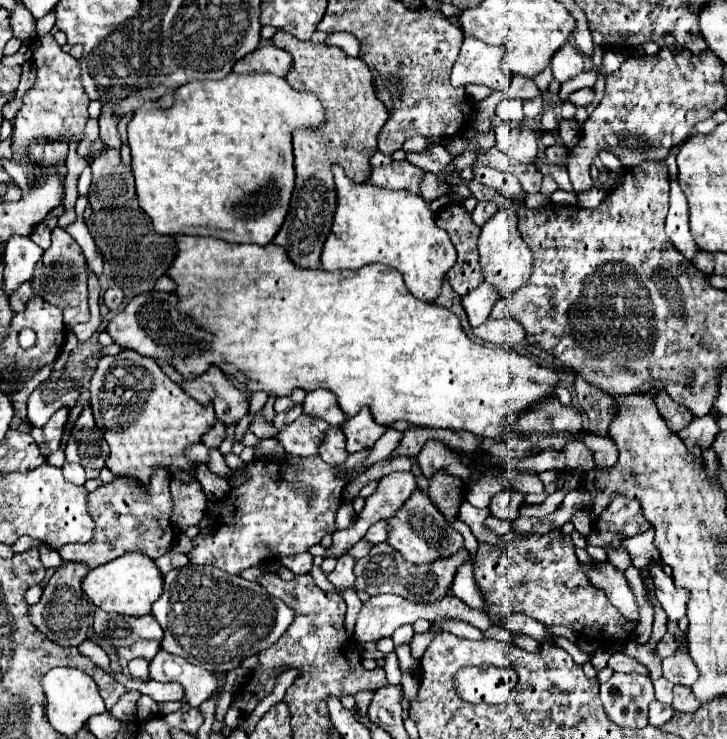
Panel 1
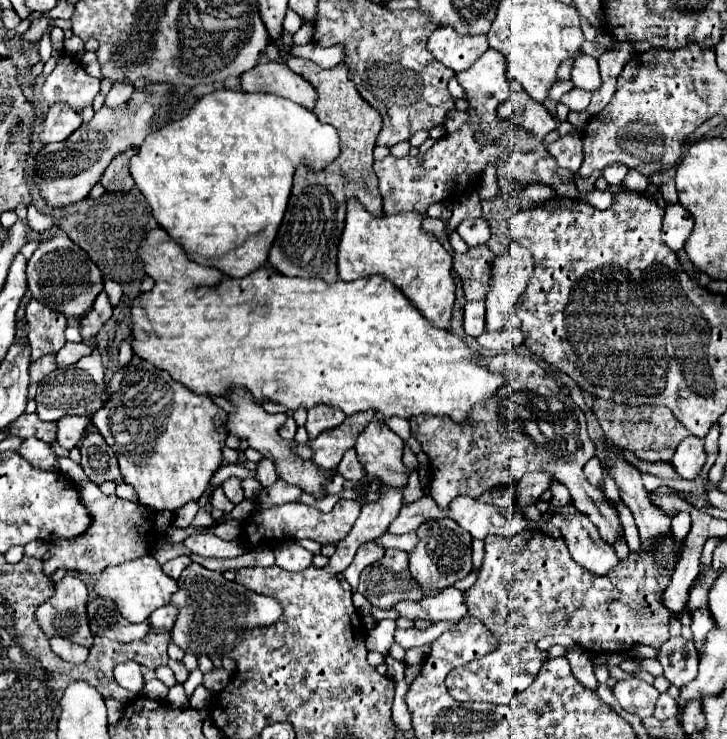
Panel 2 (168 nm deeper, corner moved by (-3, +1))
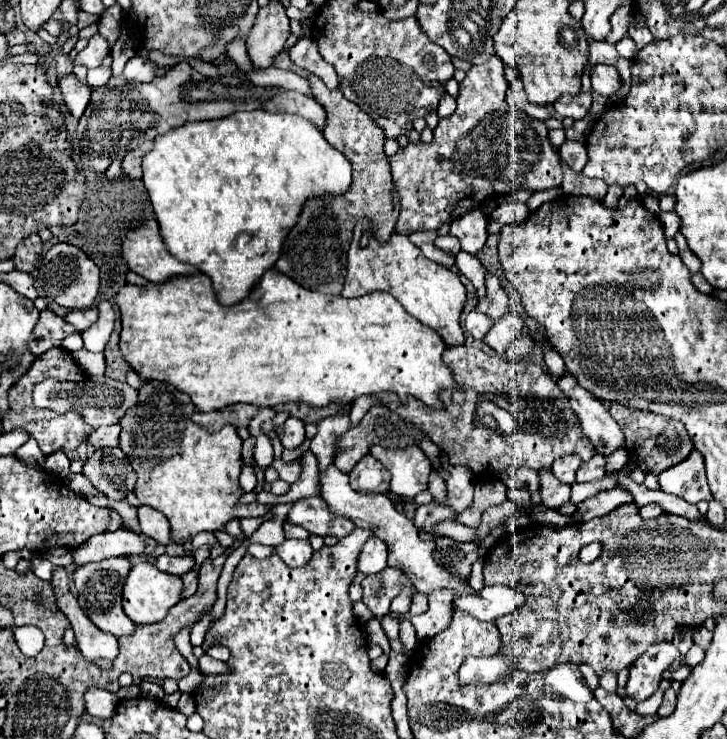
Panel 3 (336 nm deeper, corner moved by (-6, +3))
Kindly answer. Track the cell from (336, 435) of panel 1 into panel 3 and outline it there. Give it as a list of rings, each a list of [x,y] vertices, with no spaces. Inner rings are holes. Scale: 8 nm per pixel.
[[[363,456],[357,466],[349,474],[351,488],[355,492],[367,492],[367,494],[387,494],[389,492],[389,472],[381,462],[377,462],[373,456]]]

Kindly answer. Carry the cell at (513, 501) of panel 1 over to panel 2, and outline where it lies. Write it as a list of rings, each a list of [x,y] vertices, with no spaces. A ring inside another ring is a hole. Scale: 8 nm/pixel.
[[[530,472],[530,474],[526,474],[516,486],[514,506],[524,508],[524,506],[536,504],[536,500],[542,496],[542,492],[548,490],[550,482],[552,482],[550,474],[544,474],[544,472]]]

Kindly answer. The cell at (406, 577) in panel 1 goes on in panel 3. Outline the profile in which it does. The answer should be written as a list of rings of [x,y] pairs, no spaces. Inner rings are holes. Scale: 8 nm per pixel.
[[[385,568],[379,574],[367,576],[361,586],[363,586],[363,602],[377,618],[389,614],[391,600],[401,592],[403,586],[411,586],[415,590],[415,586],[407,580],[407,576],[403,576],[403,572],[395,568]]]

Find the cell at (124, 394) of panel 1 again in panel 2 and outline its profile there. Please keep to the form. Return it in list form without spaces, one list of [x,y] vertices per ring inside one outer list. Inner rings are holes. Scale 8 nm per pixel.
[[[140,358],[132,360],[124,368],[118,368],[110,378],[108,388],[110,398],[98,412],[94,412],[92,424],[112,446],[122,478],[136,490],[140,504],[146,504],[154,510],[176,510],[190,500],[198,500],[208,488],[216,468],[222,464],[220,448],[224,446],[224,440],[228,436],[228,432],[224,430],[226,412],[208,396],[190,392],[180,382],[172,380],[166,370],[160,370]]]

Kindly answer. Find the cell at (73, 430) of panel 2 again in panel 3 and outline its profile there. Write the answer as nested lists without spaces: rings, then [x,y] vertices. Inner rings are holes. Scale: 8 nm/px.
[[[113,424],[113,426],[107,426],[107,428],[99,428],[91,434],[91,444],[95,448],[105,448],[105,446],[119,446],[119,434],[121,434],[121,424]]]

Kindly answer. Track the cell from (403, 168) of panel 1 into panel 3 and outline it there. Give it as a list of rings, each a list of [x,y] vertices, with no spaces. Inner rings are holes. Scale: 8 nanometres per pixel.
[[[493,56],[487,64],[473,66],[459,84],[457,110],[449,118],[439,120],[437,128],[433,130],[431,144],[409,142],[389,158],[393,180],[401,196],[401,214],[395,226],[399,234],[411,234],[415,230],[439,230],[443,224],[451,224],[467,212],[481,208],[485,200],[507,196],[521,188],[549,190],[561,186],[561,162],[547,138],[545,124],[533,116],[513,110],[505,100],[507,78],[503,66],[505,64],[497,56]]]

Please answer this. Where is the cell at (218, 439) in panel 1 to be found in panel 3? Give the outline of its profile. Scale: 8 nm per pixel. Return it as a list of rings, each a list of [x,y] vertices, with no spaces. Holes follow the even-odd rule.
[[[245,464],[243,466],[243,472],[241,472],[241,488],[245,490],[245,492],[251,492],[251,490],[255,490],[255,486],[257,486],[257,480],[255,480],[255,474],[253,474],[253,468],[249,466],[249,464]]]

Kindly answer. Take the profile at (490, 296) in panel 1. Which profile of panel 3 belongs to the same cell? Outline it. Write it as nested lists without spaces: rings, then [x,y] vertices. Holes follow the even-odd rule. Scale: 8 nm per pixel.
[[[471,310],[465,318],[465,330],[475,338],[475,340],[483,340],[483,336],[491,330],[493,320],[489,316],[483,316],[483,312],[479,310]]]

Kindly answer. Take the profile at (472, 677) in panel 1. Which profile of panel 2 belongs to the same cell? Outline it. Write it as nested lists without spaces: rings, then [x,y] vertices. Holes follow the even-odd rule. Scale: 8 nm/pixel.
[[[522,530],[516,536],[488,536],[484,538],[486,556],[482,562],[482,570],[472,588],[464,590],[464,602],[468,606],[468,614],[478,618],[494,636],[500,646],[492,654],[468,662],[446,676],[446,688],[452,698],[458,702],[490,702],[490,704],[510,704],[510,700],[526,690],[534,680],[542,660],[546,654],[536,650],[536,642],[544,636],[568,634],[574,636],[574,642],[588,652],[626,652],[632,644],[648,644],[652,648],[660,648],[668,640],[668,620],[670,612],[662,606],[660,594],[666,590],[672,570],[674,570],[674,552],[680,552],[682,546],[676,546],[672,538],[656,550],[654,556],[640,550],[640,554],[630,554],[628,560],[622,560],[608,578],[596,578],[588,574],[582,566],[572,562],[566,544],[562,538],[550,538],[540,530]]]

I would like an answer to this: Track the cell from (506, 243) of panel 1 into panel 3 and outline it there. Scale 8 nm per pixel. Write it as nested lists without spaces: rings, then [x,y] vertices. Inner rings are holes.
[[[509,308],[507,316],[499,322],[495,322],[495,326],[491,328],[491,332],[483,338],[483,342],[487,346],[491,346],[495,350],[495,354],[507,354],[507,346],[521,334],[523,330],[523,318]]]

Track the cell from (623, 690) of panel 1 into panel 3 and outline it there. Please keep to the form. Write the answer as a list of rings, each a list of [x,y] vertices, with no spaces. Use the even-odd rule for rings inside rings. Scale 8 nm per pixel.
[[[655,644],[651,646],[633,666],[631,678],[627,682],[627,696],[635,698],[635,702],[647,700],[661,684],[663,672],[677,658],[677,648],[673,644]]]

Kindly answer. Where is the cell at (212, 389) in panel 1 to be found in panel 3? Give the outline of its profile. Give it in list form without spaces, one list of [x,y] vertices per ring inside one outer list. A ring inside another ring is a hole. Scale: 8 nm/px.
[[[329,466],[325,472],[319,474],[321,480],[321,494],[323,500],[329,504],[331,512],[349,518],[351,522],[355,522],[359,528],[371,530],[375,536],[379,536],[381,540],[387,542],[389,546],[389,566],[401,570],[417,588],[417,592],[421,594],[431,594],[435,590],[441,588],[449,588],[455,590],[457,596],[467,596],[473,594],[475,590],[469,586],[469,582],[463,582],[459,576],[455,576],[453,572],[449,572],[447,568],[443,568],[441,564],[437,564],[433,550],[435,550],[435,538],[431,540],[421,540],[419,532],[413,524],[413,520],[409,520],[405,514],[399,514],[391,500],[387,496],[373,496],[373,494],[359,494],[349,486],[349,476],[339,472],[335,466]]]

